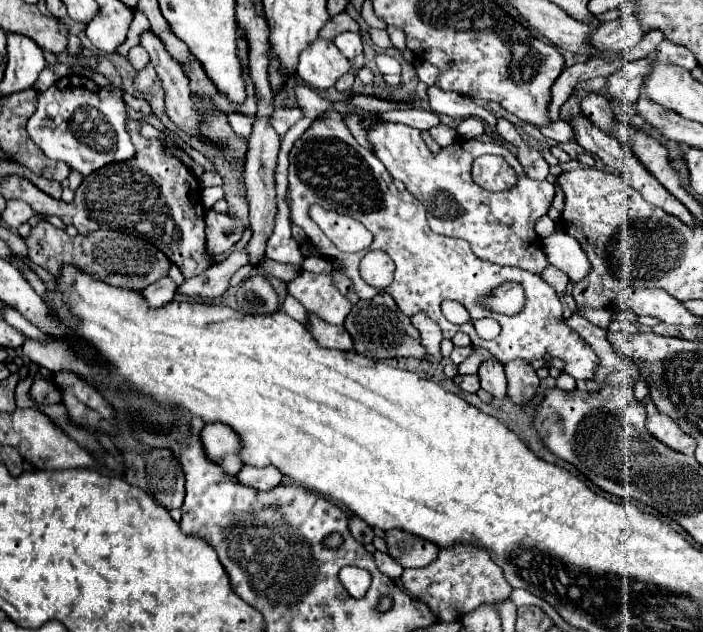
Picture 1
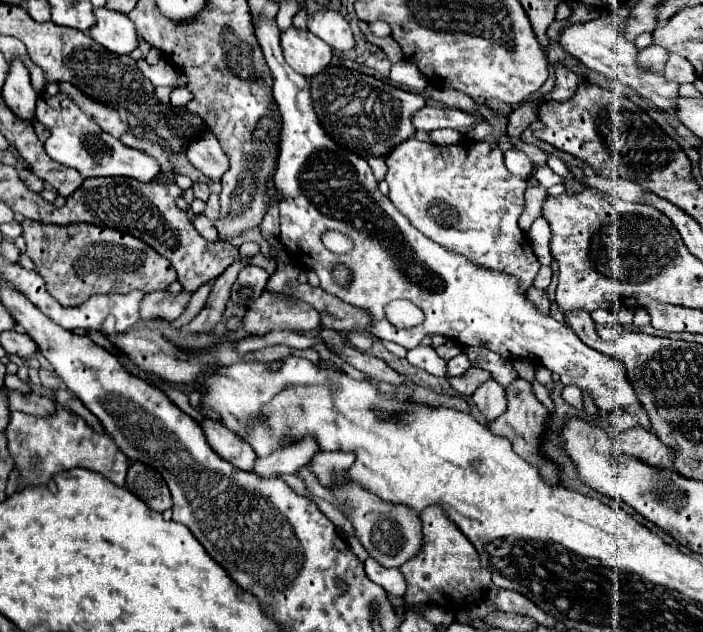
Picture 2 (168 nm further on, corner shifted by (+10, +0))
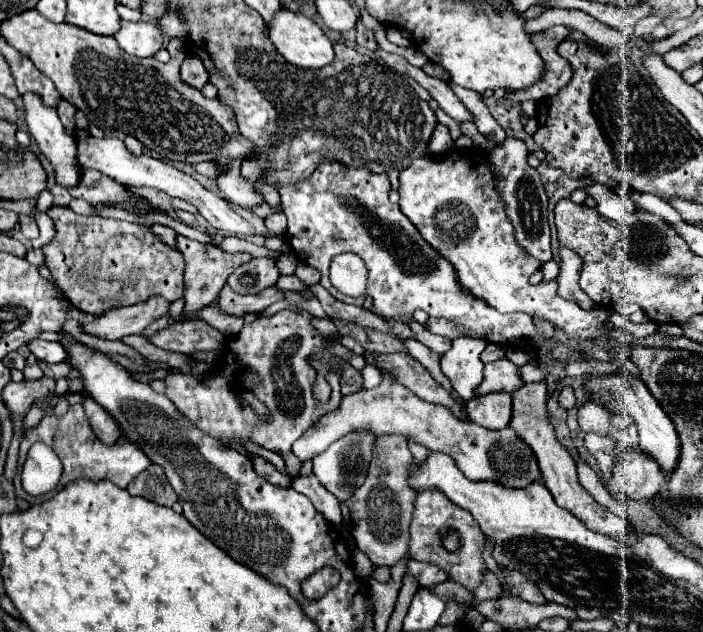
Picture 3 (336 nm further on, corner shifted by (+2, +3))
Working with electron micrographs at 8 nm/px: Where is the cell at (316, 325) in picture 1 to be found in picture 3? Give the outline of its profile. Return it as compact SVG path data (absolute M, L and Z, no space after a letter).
M366 352L364 356L372 358L380 372L388 372L398 384L412 390L418 398L422 398L426 402L434 402L434 404L446 404L448 408L454 408L454 412L458 412L458 416L462 416L462 410L460 410L458 402L450 396L450 392L444 390L430 376L430 372L420 362L416 362L410 354L406 354L406 352L396 352L396 354Z

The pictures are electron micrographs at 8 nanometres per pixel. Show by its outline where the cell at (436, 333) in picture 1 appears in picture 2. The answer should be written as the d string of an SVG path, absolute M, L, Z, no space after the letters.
M418 345L418 347L414 347L414 349L408 351L406 359L408 359L412 365L416 365L416 367L428 371L428 373L434 375L434 377L448 377L448 371L446 371L446 363L448 363L448 361L442 359L442 357L438 357L436 351L434 351L434 347Z

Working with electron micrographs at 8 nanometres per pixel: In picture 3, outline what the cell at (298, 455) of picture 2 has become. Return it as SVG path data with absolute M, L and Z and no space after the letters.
M386 374L380 386L344 396L340 408L322 416L322 420L312 424L304 432L304 436L298 442L294 442L292 454L300 462L312 460L338 438L346 436L346 432L354 430L366 430L372 432L374 436L400 434L408 440L426 446L428 450L448 452L456 460L456 466L462 470L462 474L470 480L494 480L512 488L524 488L526 484L540 480L540 470L532 448L524 444L512 428L488 430L474 422L464 422L458 416L454 416L454 412L448 406L428 404L420 400L416 394L412 394L408 388L402 388Z

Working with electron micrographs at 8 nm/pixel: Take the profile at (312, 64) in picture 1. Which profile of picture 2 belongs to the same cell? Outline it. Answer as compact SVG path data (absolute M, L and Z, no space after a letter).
M288 27L280 33L280 45L286 63L304 77L312 77L330 65L332 49L306 29Z

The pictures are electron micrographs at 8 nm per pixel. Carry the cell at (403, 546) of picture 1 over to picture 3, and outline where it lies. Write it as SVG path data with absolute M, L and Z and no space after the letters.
M382 436L376 440L376 444L382 448L378 456L372 458L370 468L368 468L368 478L366 482L346 500L340 502L342 508L342 518L346 528L352 532L358 548L368 554L368 558L376 566L394 566L408 554L408 544L410 544L410 520L414 512L414 502L416 502L416 492L408 488L408 466L412 460L408 440L402 436Z

